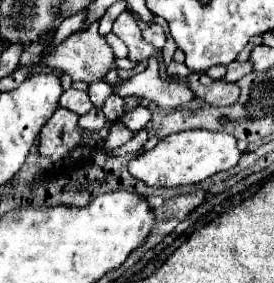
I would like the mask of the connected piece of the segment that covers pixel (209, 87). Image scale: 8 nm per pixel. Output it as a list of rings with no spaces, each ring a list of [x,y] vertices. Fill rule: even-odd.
[[[189,74],[187,86],[195,98],[209,106],[231,106],[239,98],[237,84],[225,84],[221,80],[209,78],[207,74]]]

